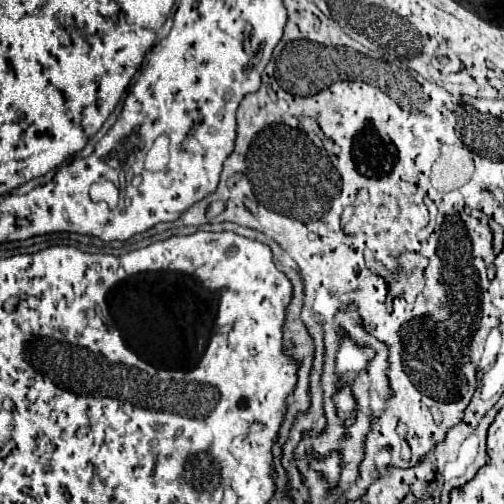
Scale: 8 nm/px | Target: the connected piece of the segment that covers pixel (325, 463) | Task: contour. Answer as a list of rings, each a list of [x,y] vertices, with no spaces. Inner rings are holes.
[[[339,455],[327,457],[323,461],[311,461],[311,467],[321,471],[331,485],[335,485],[339,481],[339,473],[341,473],[341,459],[339,459]]]

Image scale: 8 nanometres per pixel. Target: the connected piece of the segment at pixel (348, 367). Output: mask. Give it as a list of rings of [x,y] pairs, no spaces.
[[[343,339],[337,351],[337,373],[345,373],[345,371],[359,371],[365,369],[367,361],[373,357],[373,351],[367,347],[359,347],[353,345],[353,341]]]

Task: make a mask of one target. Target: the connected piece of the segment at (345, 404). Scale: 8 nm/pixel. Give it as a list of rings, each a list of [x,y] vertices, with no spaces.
[[[345,387],[341,389],[337,395],[335,395],[335,403],[337,403],[337,409],[341,411],[341,415],[345,417],[345,423],[353,423],[353,399],[351,399],[351,391]]]

